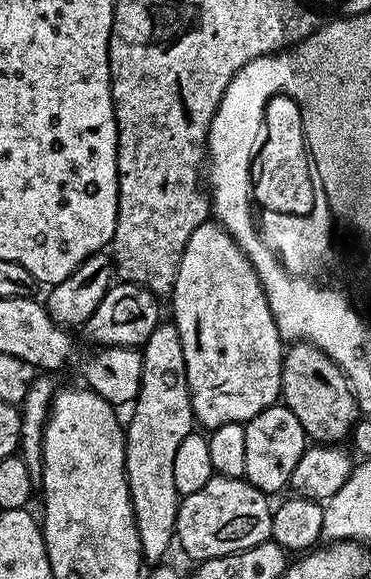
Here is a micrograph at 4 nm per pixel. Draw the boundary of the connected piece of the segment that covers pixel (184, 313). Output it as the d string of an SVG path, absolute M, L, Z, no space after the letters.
M207 222L192 230L192 238L188 238L188 246L184 246L184 258L180 258L172 303L172 323L180 334L180 346L184 346L184 366L188 374L194 419L203 429L213 430L225 424L246 424L279 403L284 341L272 318L264 286L260 278L256 278L256 270L252 270L252 262L248 262L244 250L240 250L232 234L225 232L221 224Z

